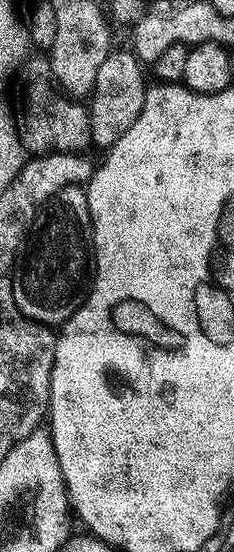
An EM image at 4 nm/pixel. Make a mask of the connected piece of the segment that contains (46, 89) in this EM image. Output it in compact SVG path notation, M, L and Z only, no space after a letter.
M46 77L29 87L25 95L25 108L16 120L17 135L30 156L47 155L54 151L75 155L91 147L89 109L84 102L62 93L52 78Z

